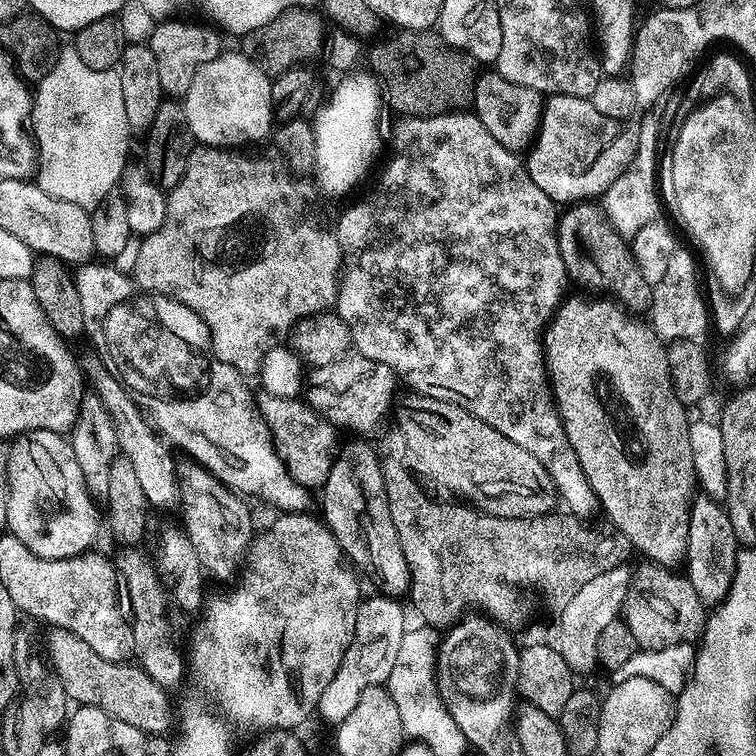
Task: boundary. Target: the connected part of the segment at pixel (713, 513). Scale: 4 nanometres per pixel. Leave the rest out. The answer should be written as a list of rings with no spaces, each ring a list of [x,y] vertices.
[[[707,498],[693,503],[688,523],[688,550],[686,575],[698,598],[705,602],[719,602],[726,598],[736,573],[738,541],[727,511],[717,501]]]

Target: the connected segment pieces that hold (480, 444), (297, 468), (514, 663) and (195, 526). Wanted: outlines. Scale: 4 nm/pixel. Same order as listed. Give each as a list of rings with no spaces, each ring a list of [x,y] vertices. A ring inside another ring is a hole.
[[[420,398],[417,401],[416,408],[404,408],[400,412],[400,424],[404,427],[403,439],[411,442],[411,444],[416,444],[416,448],[420,448],[420,452],[424,452],[424,464],[420,464],[420,468],[424,468],[424,472],[432,472],[432,476],[436,476],[436,481],[440,480],[440,485],[448,484],[448,493],[451,488],[460,488],[460,498],[471,502],[487,515],[501,516],[502,518],[534,518],[535,516],[546,516],[557,511],[558,493],[556,483],[550,478],[546,466],[542,466],[542,462],[538,462],[538,458],[534,458],[534,454],[530,454],[530,450],[522,450],[522,446],[510,442],[510,438],[506,438],[501,432],[496,432],[489,424],[484,424],[475,416],[469,416],[464,408],[460,408],[456,404],[445,404],[442,400],[427,398]]]
[[[268,393],[261,395],[266,409],[261,409],[261,417],[268,427],[270,438],[273,445],[277,444],[302,444],[302,450],[296,452],[283,452],[280,461],[288,468],[288,473],[298,482],[309,490],[323,489],[326,478],[332,469],[334,451],[332,452],[332,442],[335,427],[325,420],[319,413],[313,411],[301,399],[292,397],[290,399],[278,398]],[[291,416],[294,416],[294,419]]]
[[[488,618],[466,619],[452,624],[443,633],[436,658],[436,688],[448,713],[460,721],[460,730],[464,736],[467,732],[503,733],[514,716],[512,699],[517,699],[518,696],[516,679],[520,669],[520,653],[517,645],[512,645],[511,638],[503,632],[505,629],[501,625]]]
[[[204,470],[195,471],[182,480],[182,504],[184,502],[182,531],[188,536],[203,571],[208,574],[213,572],[218,579],[224,580],[235,572],[237,575],[248,546],[254,539],[252,512],[237,493],[221,484],[215,476]]]

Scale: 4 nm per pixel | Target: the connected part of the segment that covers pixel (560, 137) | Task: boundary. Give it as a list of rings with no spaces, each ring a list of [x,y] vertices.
[[[548,96],[543,101],[540,125],[526,155],[526,175],[553,202],[588,202],[603,197],[604,191],[625,172],[636,158],[637,133],[620,132],[621,125],[604,117],[592,105],[591,99],[573,96]]]

